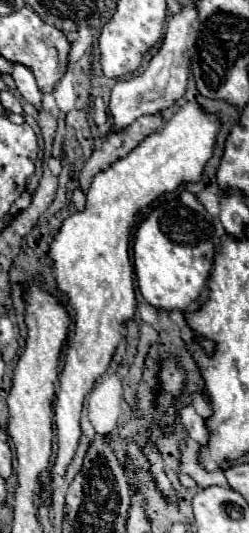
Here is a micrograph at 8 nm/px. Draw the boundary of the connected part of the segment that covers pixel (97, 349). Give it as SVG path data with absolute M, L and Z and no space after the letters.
M195 99L187 101L165 123L163 129L145 137L133 151L129 151L129 155L117 159L117 163L113 163L109 169L105 169L93 177L93 183L87 191L85 211L75 213L69 219L65 219L59 233L55 235L55 239L51 243L49 255L55 263L57 287L65 297L69 297L69 305L75 311L75 327L73 327L73 333L69 335L69 341L67 341L69 345L67 345L67 353L65 353L65 367L63 367L61 377L59 377L59 391L57 391L55 405L53 405L55 425L57 425L57 433L59 433L59 453L57 453L55 465L49 473L51 477L63 475L67 465L71 463L75 449L79 445L79 437L81 437L79 419L81 419L83 401L89 395L89 391L93 389L97 377L101 377L107 371L111 357L113 357L119 341L123 339L121 329L135 315L135 309L137 309L135 289L133 289L133 267L131 267L131 259L129 259L129 239L131 239L131 229L137 221L137 215L145 207L149 207L157 197L161 197L165 193L173 193L185 183L201 181L203 167L213 155L215 137L217 137L219 127L221 127L221 117L217 113L203 111L203 107Z

